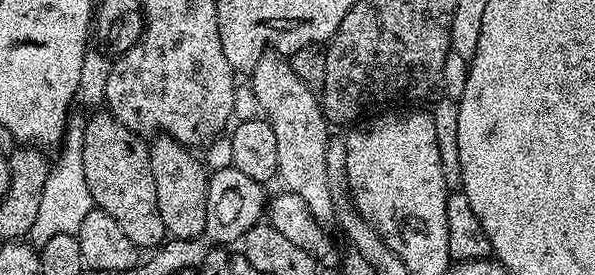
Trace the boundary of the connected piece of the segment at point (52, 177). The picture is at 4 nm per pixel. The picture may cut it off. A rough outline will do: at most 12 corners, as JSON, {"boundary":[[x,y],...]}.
{"boundary":[[83,117],[69,121],[30,233],[40,247],[93,210]]}

